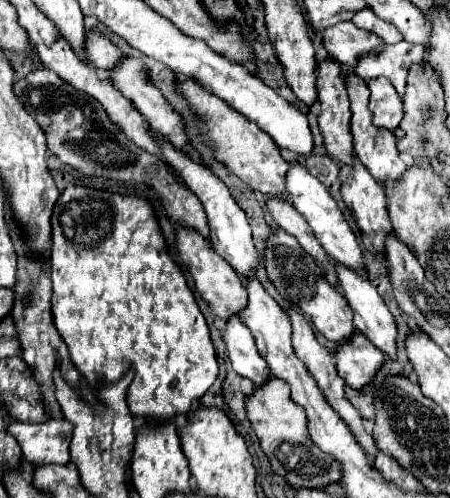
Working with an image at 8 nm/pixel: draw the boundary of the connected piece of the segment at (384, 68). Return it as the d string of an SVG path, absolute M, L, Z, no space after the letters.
M401 40L395 46L383 46L379 52L369 52L361 56L355 72L363 80L371 80L377 76L389 78L397 94L403 98L407 88L409 68L413 64L417 66L425 64L425 48L421 48L421 44L409 44Z

